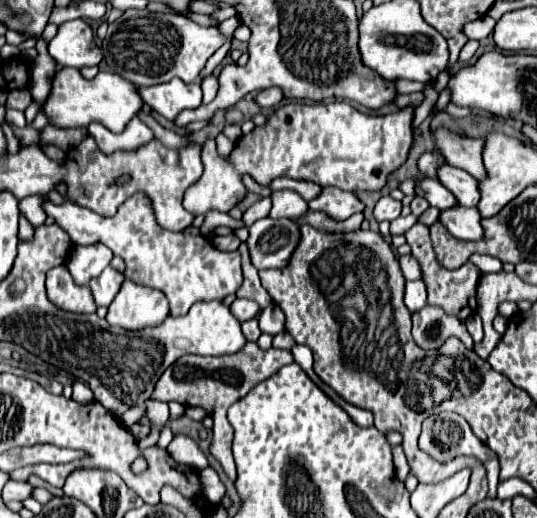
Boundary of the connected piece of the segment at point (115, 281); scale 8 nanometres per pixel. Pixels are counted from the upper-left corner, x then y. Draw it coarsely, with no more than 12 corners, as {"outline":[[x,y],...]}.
{"outline":[[110,265],[90,281],[96,305],[108,307],[124,273]]}

